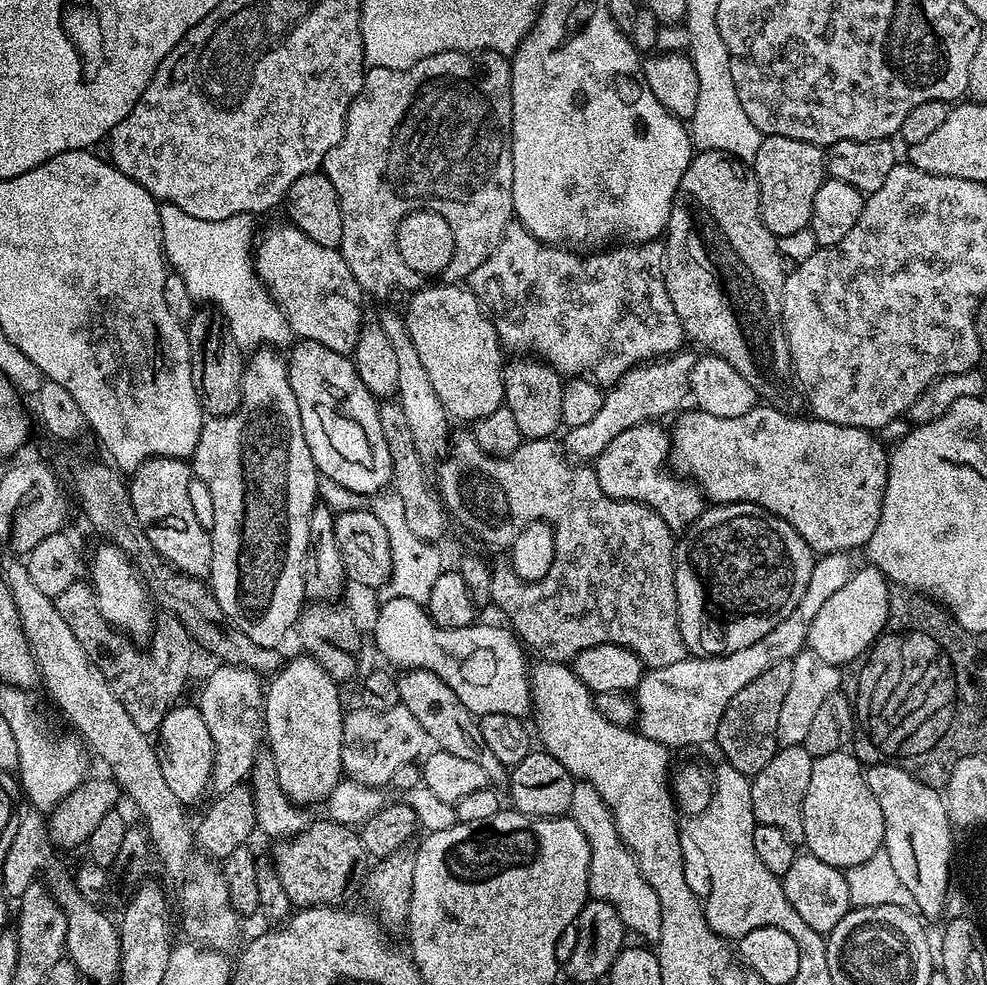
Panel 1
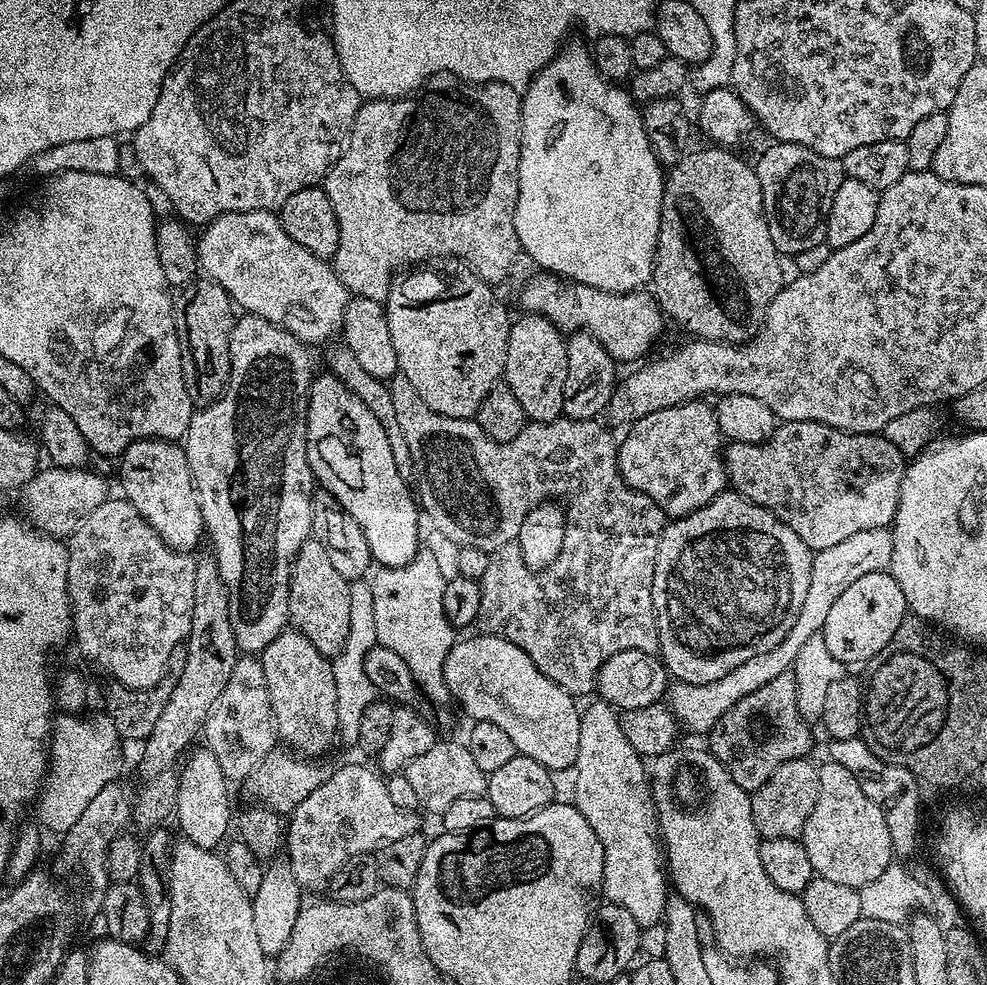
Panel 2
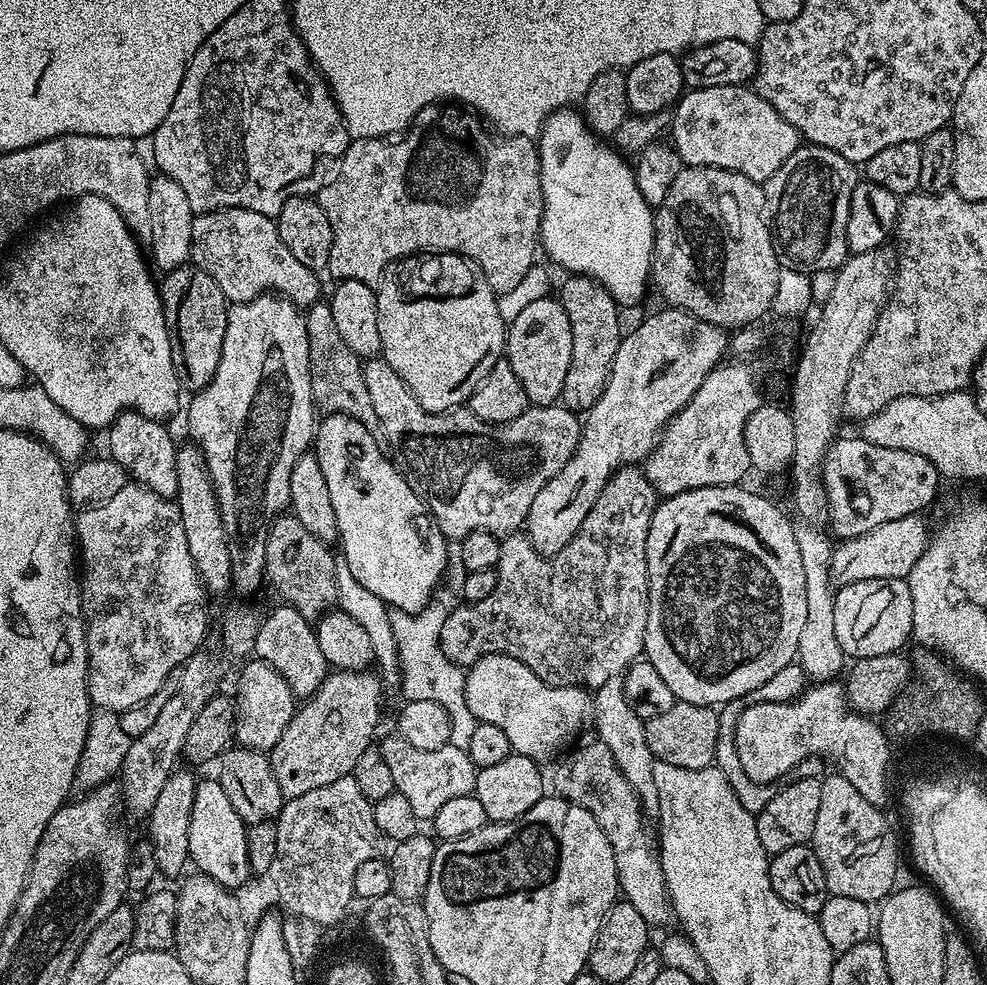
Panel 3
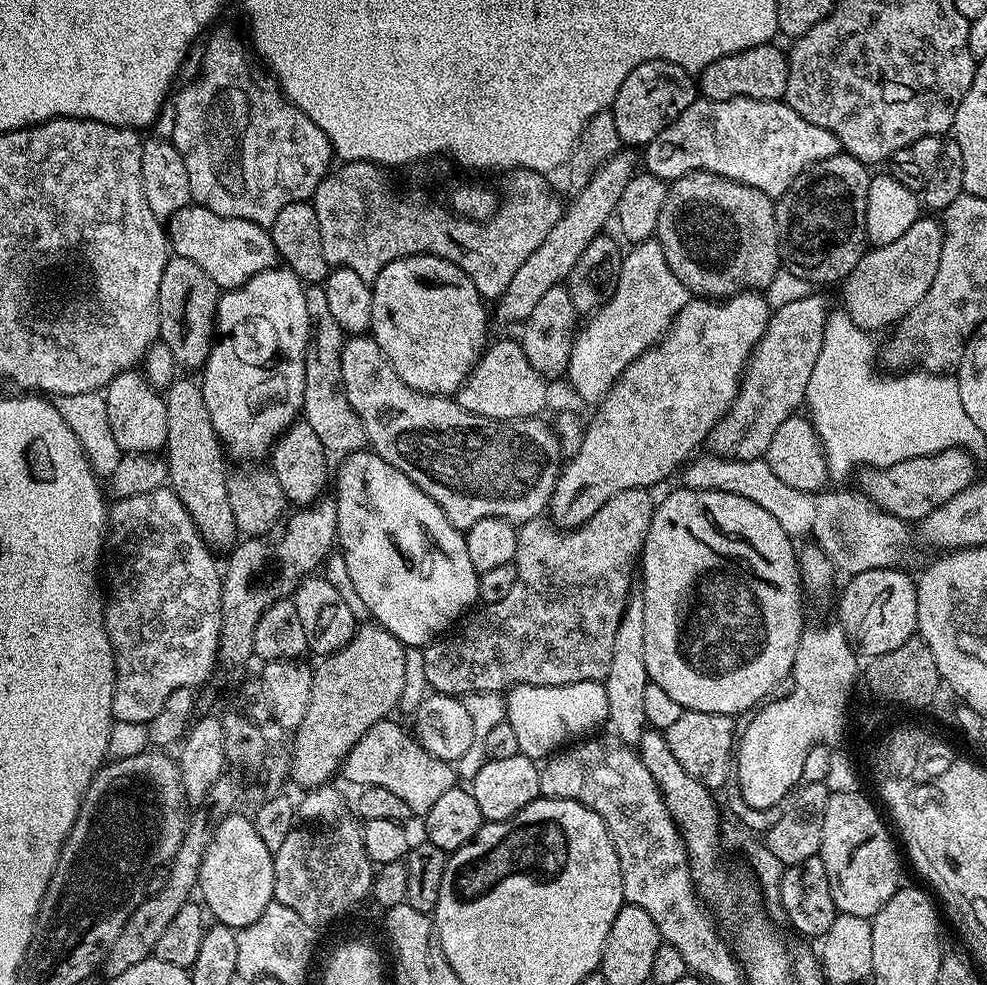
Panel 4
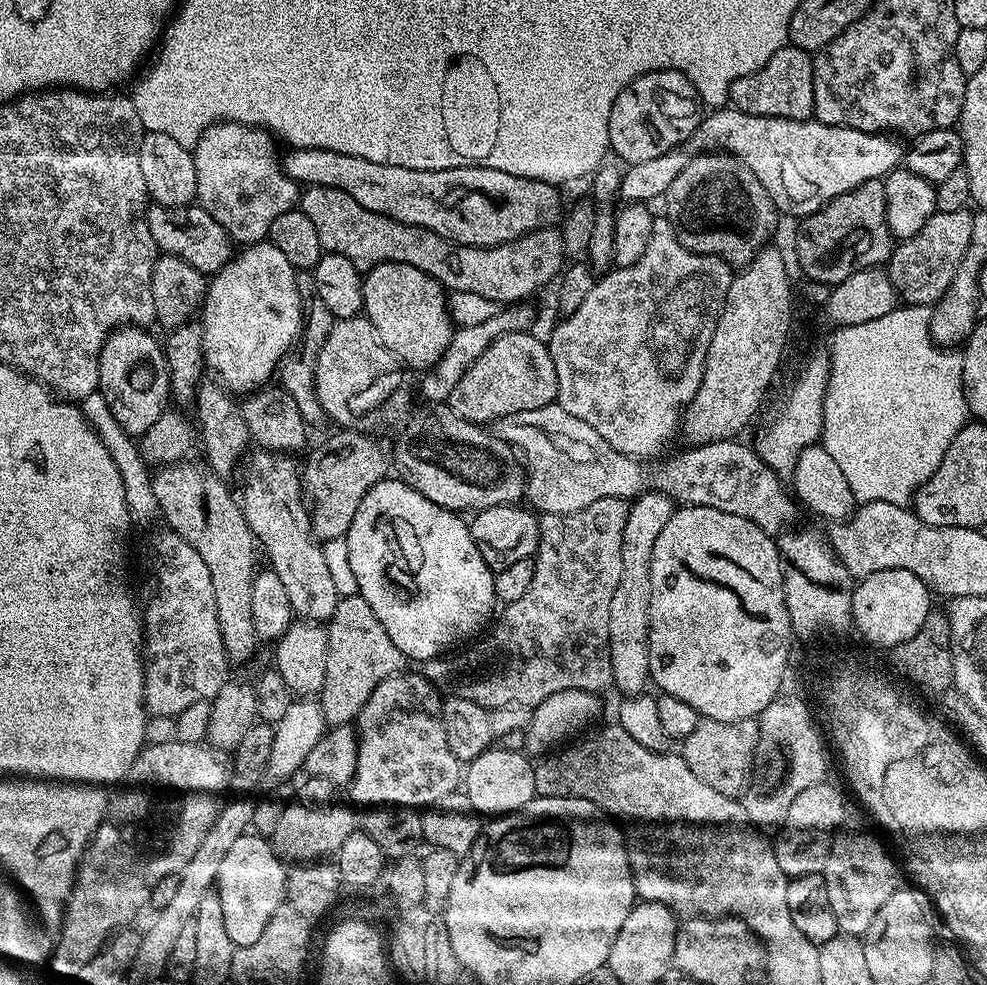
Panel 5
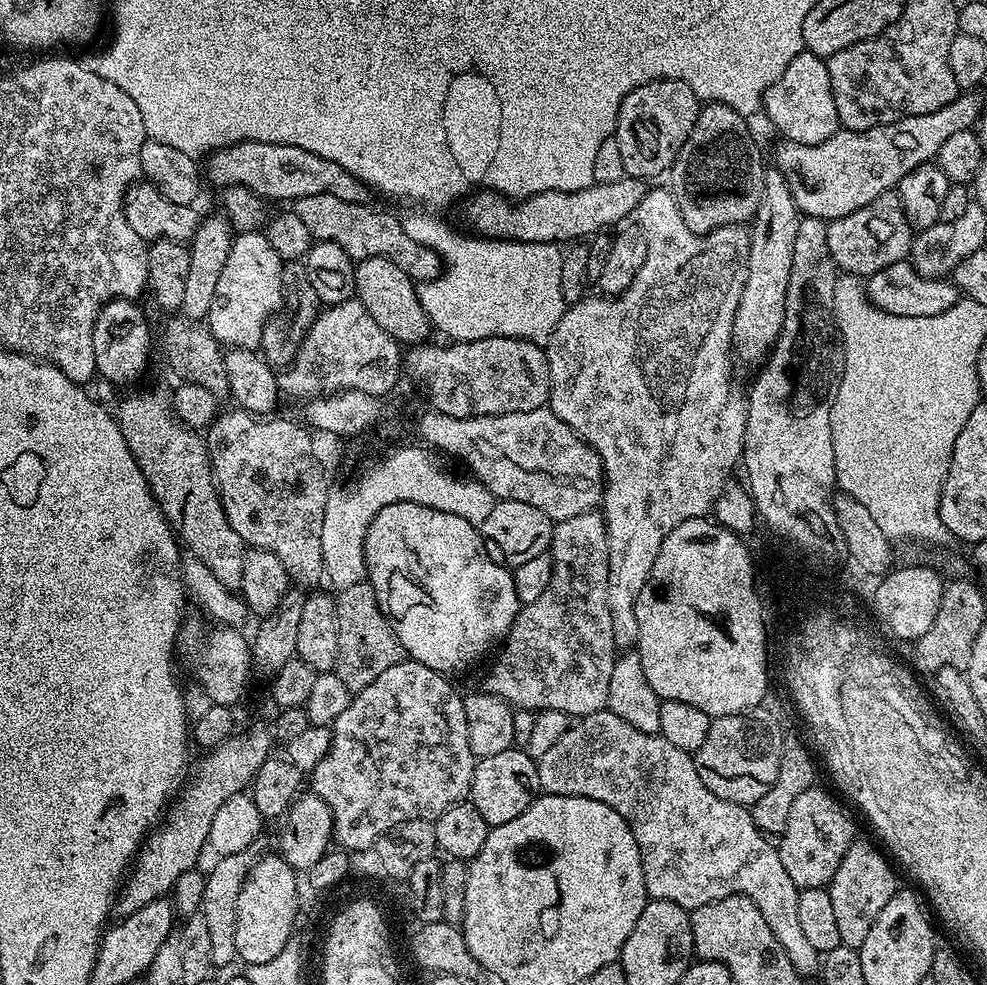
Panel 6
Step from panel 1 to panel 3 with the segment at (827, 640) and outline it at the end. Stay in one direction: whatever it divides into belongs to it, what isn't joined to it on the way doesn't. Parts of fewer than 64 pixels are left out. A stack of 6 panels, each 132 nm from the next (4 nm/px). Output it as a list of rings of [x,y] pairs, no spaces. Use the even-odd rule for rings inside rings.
[[[870,578],[845,584],[836,592],[834,602],[834,631],[838,634],[838,646],[842,646],[845,657],[857,660],[900,652],[912,635],[913,614],[907,579]]]

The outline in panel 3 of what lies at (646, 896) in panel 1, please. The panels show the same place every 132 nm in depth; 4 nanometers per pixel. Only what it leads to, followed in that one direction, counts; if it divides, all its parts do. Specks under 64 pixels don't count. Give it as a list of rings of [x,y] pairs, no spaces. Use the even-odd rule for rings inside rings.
[[[623,675],[610,678],[610,682],[602,682],[594,690],[591,697],[592,711],[591,719],[596,720],[596,732],[599,743],[605,744],[614,754],[614,762],[618,762],[618,770],[630,782],[630,786],[635,790],[637,798],[640,799],[640,806],[645,817],[656,816],[658,810],[658,789],[654,787],[654,766],[656,760],[652,755],[650,746],[646,746],[646,734],[644,733],[644,721],[630,706],[626,698]]]

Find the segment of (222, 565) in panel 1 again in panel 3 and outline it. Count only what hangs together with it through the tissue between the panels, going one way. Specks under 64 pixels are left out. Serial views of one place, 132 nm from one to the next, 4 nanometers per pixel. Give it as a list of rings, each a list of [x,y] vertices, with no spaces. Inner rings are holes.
[[[265,294],[263,296],[256,296],[252,300],[247,300],[241,304],[232,304],[228,310],[228,321],[226,322],[226,338],[222,342],[222,358],[218,362],[218,370],[214,374],[214,378],[204,388],[201,388],[199,392],[195,393],[191,397],[192,401],[187,401],[186,412],[188,408],[188,432],[191,439],[194,441],[196,447],[202,450],[202,454],[206,458],[206,466],[208,467],[208,473],[212,479],[212,485],[216,491],[216,497],[218,498],[218,506],[220,507],[220,513],[222,514],[222,526],[226,526],[226,538],[228,539],[228,545],[230,546],[230,562],[232,563],[232,588],[235,591],[240,592],[256,592],[260,588],[260,583],[263,585],[266,580],[266,573],[264,567],[266,566],[266,542],[268,541],[268,530],[272,527],[273,520],[277,516],[281,515],[289,507],[288,499],[290,498],[290,470],[294,470],[294,462],[298,462],[298,458],[301,454],[309,451],[313,447],[314,437],[316,429],[318,427],[318,409],[312,402],[312,375],[308,369],[308,331],[306,330],[306,322],[304,321],[305,313],[301,311],[297,305],[293,304],[291,300],[284,299],[279,294]]]

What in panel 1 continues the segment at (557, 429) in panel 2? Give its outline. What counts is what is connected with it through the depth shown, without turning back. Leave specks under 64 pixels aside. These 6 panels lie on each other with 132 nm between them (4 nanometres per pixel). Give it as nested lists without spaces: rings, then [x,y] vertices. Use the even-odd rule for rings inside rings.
[[[453,431],[450,436],[447,453],[439,461],[439,464],[440,469],[437,470],[436,476],[434,472],[434,484],[438,489],[440,499],[444,502],[447,515],[457,525],[464,521],[464,506],[466,506],[466,514],[470,518],[474,518],[474,526],[480,528],[480,522],[482,522],[480,518],[482,516],[490,518],[490,494],[494,494],[496,510],[502,510],[502,504],[506,504],[506,508],[504,508],[506,514],[492,514],[492,522],[488,520],[488,524],[498,524],[498,520],[516,520],[516,518],[524,520],[526,518],[529,522],[545,520],[547,524],[552,525],[554,530],[554,566],[550,566],[550,574],[546,574],[546,578],[527,584],[525,580],[518,578],[518,574],[514,574],[511,563],[504,562],[504,564],[498,564],[496,562],[492,564],[492,581],[490,582],[492,604],[495,607],[500,607],[501,614],[508,619],[506,621],[507,627],[529,649],[532,647],[537,652],[537,657],[551,660],[553,664],[562,664],[575,660],[578,654],[582,654],[582,650],[586,650],[590,646],[617,644],[618,646],[629,648],[644,663],[645,669],[670,666],[674,662],[685,659],[686,649],[682,642],[680,627],[678,626],[678,602],[676,601],[676,591],[674,590],[674,562],[676,561],[674,555],[674,533],[672,529],[666,526],[666,522],[662,522],[662,518],[658,518],[658,514],[654,514],[654,510],[650,510],[645,504],[639,504],[638,502],[610,498],[602,490],[602,486],[598,486],[595,467],[589,466],[584,462],[573,462],[566,455],[563,447],[552,438],[547,440],[524,440],[518,446],[518,450],[514,450],[514,454],[497,458],[486,454],[482,450],[482,446],[478,446],[478,442],[473,438],[471,431]]]

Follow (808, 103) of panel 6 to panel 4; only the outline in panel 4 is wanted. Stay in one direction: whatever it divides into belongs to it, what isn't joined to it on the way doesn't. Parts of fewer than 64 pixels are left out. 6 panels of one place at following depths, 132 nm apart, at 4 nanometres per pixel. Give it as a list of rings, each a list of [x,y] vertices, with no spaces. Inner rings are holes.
[[[775,43],[759,44],[710,62],[698,74],[698,92],[706,100],[730,98],[758,98],[759,100],[784,100],[788,82],[788,58],[785,49],[775,48]]]

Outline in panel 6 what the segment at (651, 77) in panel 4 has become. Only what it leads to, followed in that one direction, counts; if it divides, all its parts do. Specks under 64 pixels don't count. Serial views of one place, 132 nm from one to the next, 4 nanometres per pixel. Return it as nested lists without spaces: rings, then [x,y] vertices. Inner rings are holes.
[[[655,80],[634,89],[622,102],[616,119],[614,137],[618,144],[619,153],[622,154],[622,166],[626,176],[633,176],[639,180],[647,181],[648,176],[660,176],[671,169],[676,161],[676,155],[682,150],[690,130],[694,130],[694,122],[698,118],[702,101],[696,97],[694,90],[686,86],[681,80]]]

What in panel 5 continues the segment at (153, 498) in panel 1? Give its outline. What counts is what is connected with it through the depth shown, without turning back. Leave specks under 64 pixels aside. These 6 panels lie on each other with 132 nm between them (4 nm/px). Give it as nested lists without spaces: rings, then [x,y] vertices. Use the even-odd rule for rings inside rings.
[[[121,326],[106,338],[100,351],[100,386],[98,391],[133,438],[144,435],[169,407],[168,363],[161,341],[155,340],[144,326]]]

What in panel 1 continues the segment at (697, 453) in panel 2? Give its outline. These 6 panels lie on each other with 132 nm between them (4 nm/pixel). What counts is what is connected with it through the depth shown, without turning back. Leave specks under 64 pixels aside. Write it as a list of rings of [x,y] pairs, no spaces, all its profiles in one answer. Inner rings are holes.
[[[656,422],[622,430],[594,461],[598,486],[610,498],[645,504],[673,533],[683,533],[706,510],[706,497],[691,480],[670,471],[670,432]]]

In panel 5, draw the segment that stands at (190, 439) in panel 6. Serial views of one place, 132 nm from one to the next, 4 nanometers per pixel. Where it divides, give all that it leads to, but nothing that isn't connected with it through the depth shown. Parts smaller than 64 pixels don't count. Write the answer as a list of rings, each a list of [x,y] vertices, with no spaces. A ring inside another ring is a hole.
[[[188,463],[165,464],[155,469],[152,477],[154,498],[158,498],[163,519],[168,519],[167,527],[177,532],[186,542],[190,542],[190,546],[194,546],[198,554],[202,554],[202,562],[206,562],[206,570],[210,570],[210,582],[214,582],[214,602],[218,606],[218,624],[222,630],[224,649],[233,665],[244,664],[255,654],[256,644],[258,645],[258,637],[254,630],[252,585],[258,571],[258,545],[246,522],[244,511],[240,509],[237,497],[224,485],[227,484],[225,477],[213,472],[203,463]]]

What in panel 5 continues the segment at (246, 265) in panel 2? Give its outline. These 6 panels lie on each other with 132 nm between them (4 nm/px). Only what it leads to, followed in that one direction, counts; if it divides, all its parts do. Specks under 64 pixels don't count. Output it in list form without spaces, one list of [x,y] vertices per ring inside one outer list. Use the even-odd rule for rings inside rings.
[[[153,203],[147,213],[150,234],[161,253],[182,258],[182,262],[190,262],[190,266],[205,274],[220,272],[228,264],[234,252],[228,231],[218,226],[218,222],[214,222],[214,218],[210,218],[210,214],[206,214],[204,208],[199,206],[167,208]]]

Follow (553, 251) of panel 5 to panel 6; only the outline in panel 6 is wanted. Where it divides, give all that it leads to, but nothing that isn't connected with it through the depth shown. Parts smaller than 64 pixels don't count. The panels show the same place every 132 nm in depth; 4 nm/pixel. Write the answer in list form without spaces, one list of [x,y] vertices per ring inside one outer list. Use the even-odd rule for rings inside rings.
[[[310,194],[306,198],[295,201],[294,211],[298,218],[310,230],[313,241],[325,240],[334,242],[346,250],[353,261],[366,258],[386,258],[398,266],[414,282],[436,280],[442,271],[440,255],[410,238],[406,234],[401,217],[391,216],[388,212],[379,212],[368,204],[342,202],[342,198],[334,198],[334,194]]]

